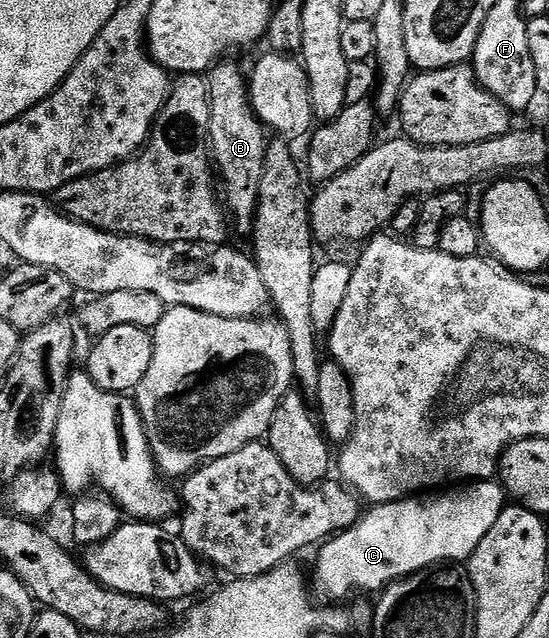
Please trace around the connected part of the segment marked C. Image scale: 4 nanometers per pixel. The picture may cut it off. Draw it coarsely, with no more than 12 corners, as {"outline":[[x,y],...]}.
{"outline":[[498,481],[380,503],[318,548],[316,596],[466,561]]}

